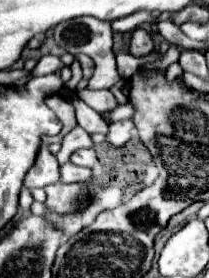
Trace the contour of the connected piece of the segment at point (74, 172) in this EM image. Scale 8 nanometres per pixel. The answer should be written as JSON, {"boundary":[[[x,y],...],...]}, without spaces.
{"boundary":[[[73,163],[61,165],[61,181],[63,183],[85,183],[93,177],[93,171],[87,167],[79,167]]]}

